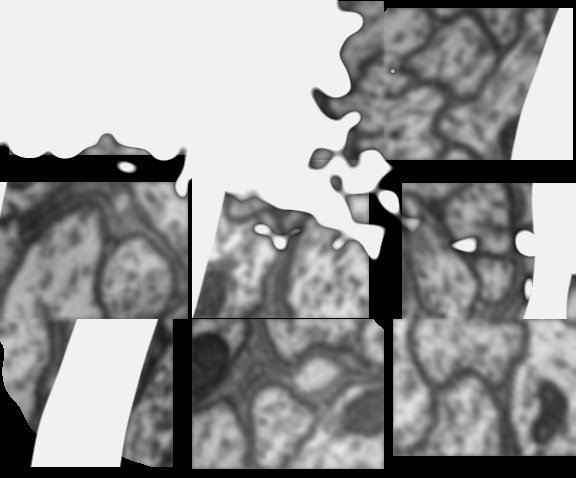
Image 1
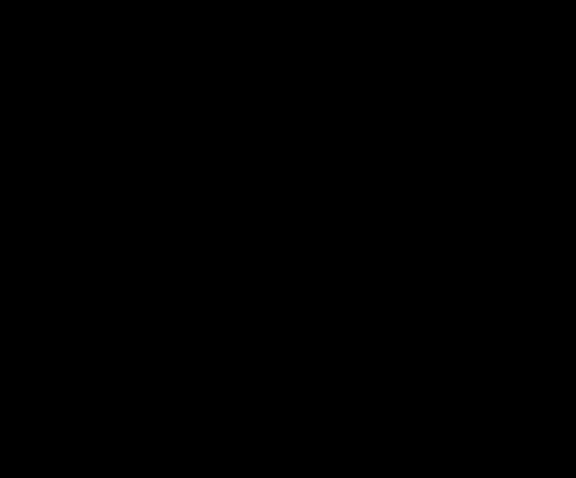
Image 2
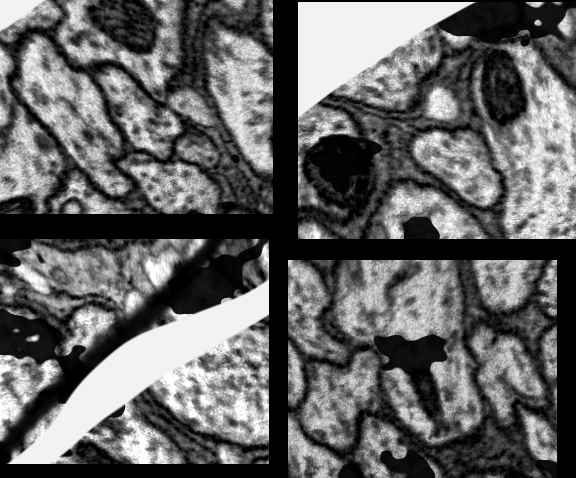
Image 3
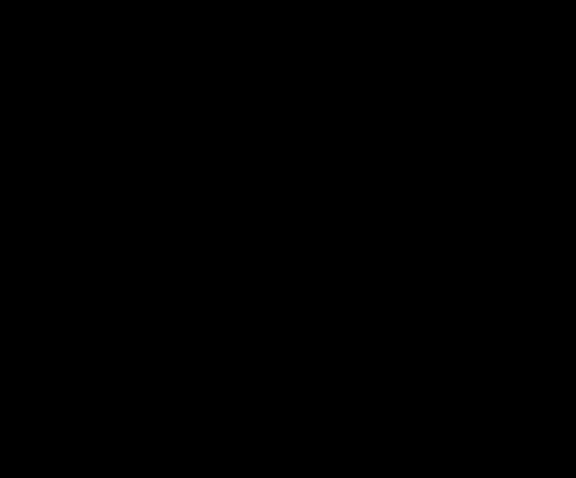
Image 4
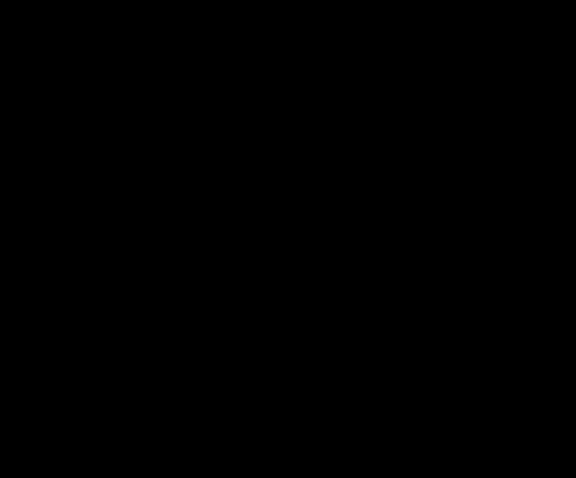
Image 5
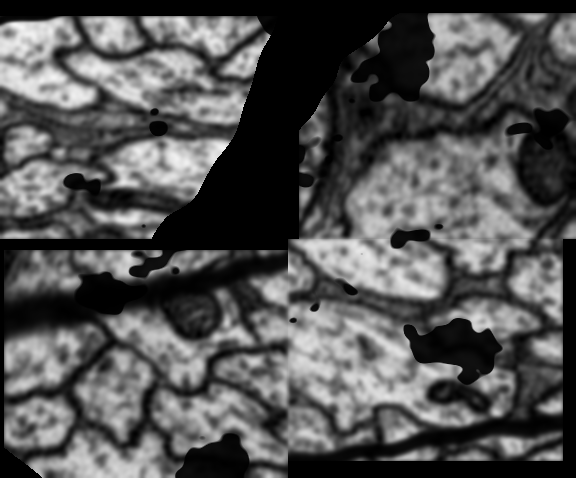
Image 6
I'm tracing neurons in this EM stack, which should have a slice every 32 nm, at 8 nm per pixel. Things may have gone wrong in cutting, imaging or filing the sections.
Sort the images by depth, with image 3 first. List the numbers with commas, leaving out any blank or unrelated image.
3, 1, 6

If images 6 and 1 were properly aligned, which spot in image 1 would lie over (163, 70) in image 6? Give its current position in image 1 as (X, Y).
(402, 388)

